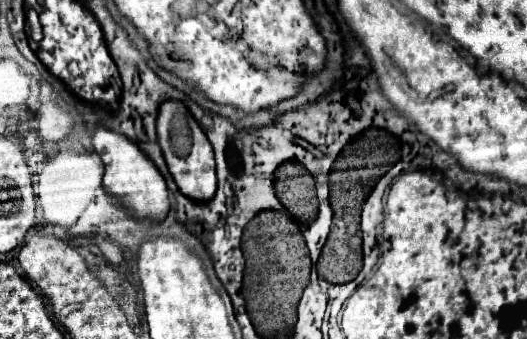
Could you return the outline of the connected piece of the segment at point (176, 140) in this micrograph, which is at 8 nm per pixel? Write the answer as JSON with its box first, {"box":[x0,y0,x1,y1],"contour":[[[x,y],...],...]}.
{"box":[158,101,216,203],"contour":[[[168,101],[160,105],[158,113],[158,143],[162,147],[166,165],[170,167],[170,175],[174,177],[182,195],[192,201],[206,203],[214,199],[216,193],[216,167],[214,167],[214,153],[212,147],[200,129],[200,125],[192,119],[188,109],[178,101]]]}

